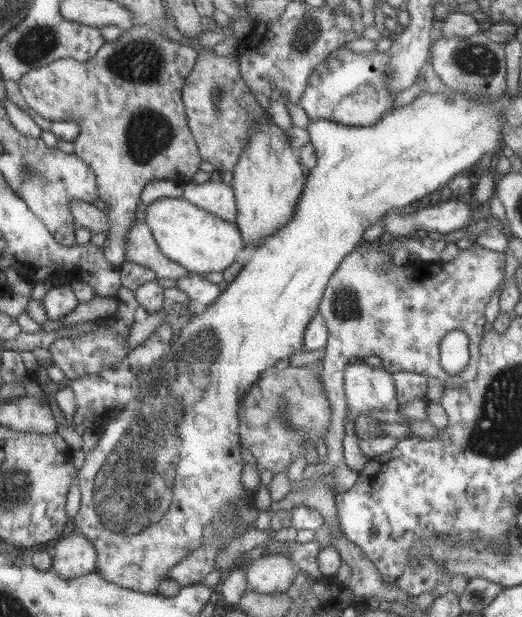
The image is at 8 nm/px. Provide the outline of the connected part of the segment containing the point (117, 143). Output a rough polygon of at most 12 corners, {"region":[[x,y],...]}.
{"region":[[135,25],[90,61],[29,71],[34,111],[77,121],[109,204],[105,257],[149,180],[202,161],[181,89],[189,44]]}

